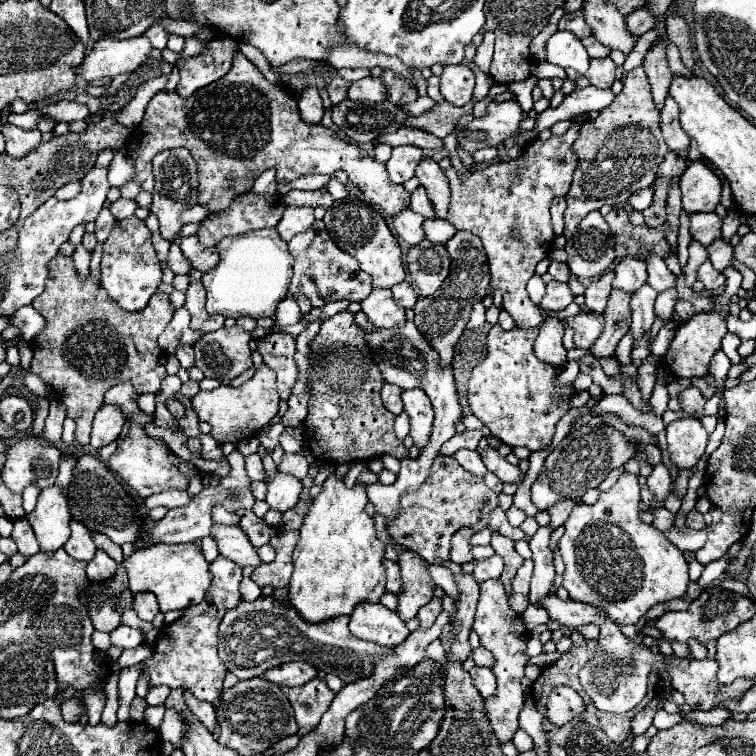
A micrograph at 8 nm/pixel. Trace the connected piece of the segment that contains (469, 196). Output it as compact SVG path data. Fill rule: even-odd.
M588 113L572 119L570 129L564 135L552 135L550 139L534 139L522 155L508 163L496 163L484 171L474 171L466 183L458 181L456 169L448 169L452 197L448 217L456 229L472 231L484 243L490 267L488 295L496 289L502 291L503 309L520 328L538 327L542 315L526 293L526 283L534 275L536 265L548 257L554 243L554 231L550 225L550 203L558 195L566 195L572 183L572 173L578 167L578 157L572 151L574 141L580 135L582 123L588 121Z

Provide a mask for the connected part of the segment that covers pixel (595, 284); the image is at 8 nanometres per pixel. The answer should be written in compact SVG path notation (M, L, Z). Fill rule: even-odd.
M608 271L604 273L604 277L600 279L594 279L588 287L586 287L586 307L592 311L592 313L602 313L604 307L606 307L606 301L608 301L608 295L612 291L612 279L614 279L614 273Z

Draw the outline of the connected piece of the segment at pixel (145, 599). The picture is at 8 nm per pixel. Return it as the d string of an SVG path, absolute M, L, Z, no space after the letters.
M138 593L134 597L134 611L142 621L152 621L154 615L160 611L156 605L156 597L152 593Z

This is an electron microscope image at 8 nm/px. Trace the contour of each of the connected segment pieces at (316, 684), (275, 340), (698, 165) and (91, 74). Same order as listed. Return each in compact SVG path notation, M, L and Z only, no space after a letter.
M314 677L302 687L292 687L292 689L282 687L282 689L294 707L296 723L300 727L298 731L300 737L316 729L316 725L320 723L320 717L326 713L326 709L334 699L334 691L320 677Z
M272 331L266 337L258 339L258 353L264 357L264 363L268 363L268 367L276 373L278 395L282 401L290 397L290 389L298 377L298 369L294 363L294 349L296 339L292 335Z
M700 159L690 161L680 177L682 207L688 213L710 213L720 203L722 181Z
M146 37L134 39L98 39L92 49L86 51L82 63L76 67L76 79L82 83L96 81L100 77L118 77L122 73L132 73L146 63L146 55L152 49Z

